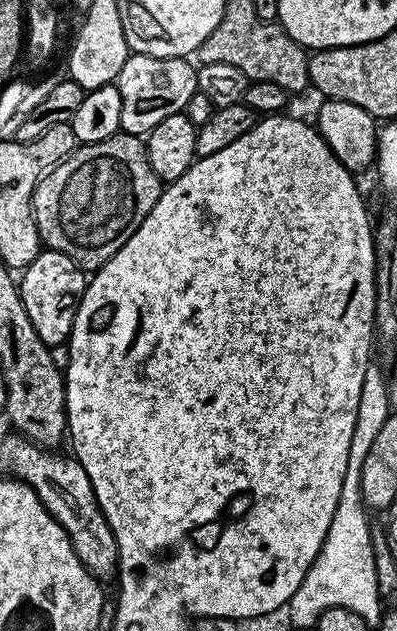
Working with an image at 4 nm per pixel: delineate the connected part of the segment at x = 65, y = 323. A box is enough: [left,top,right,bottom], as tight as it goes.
[19,248,86,348]

